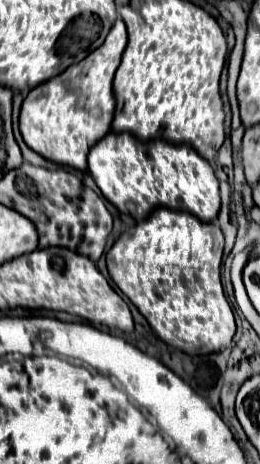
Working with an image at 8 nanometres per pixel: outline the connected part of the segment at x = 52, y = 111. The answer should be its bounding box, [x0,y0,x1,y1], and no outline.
[19,17,127,171]

